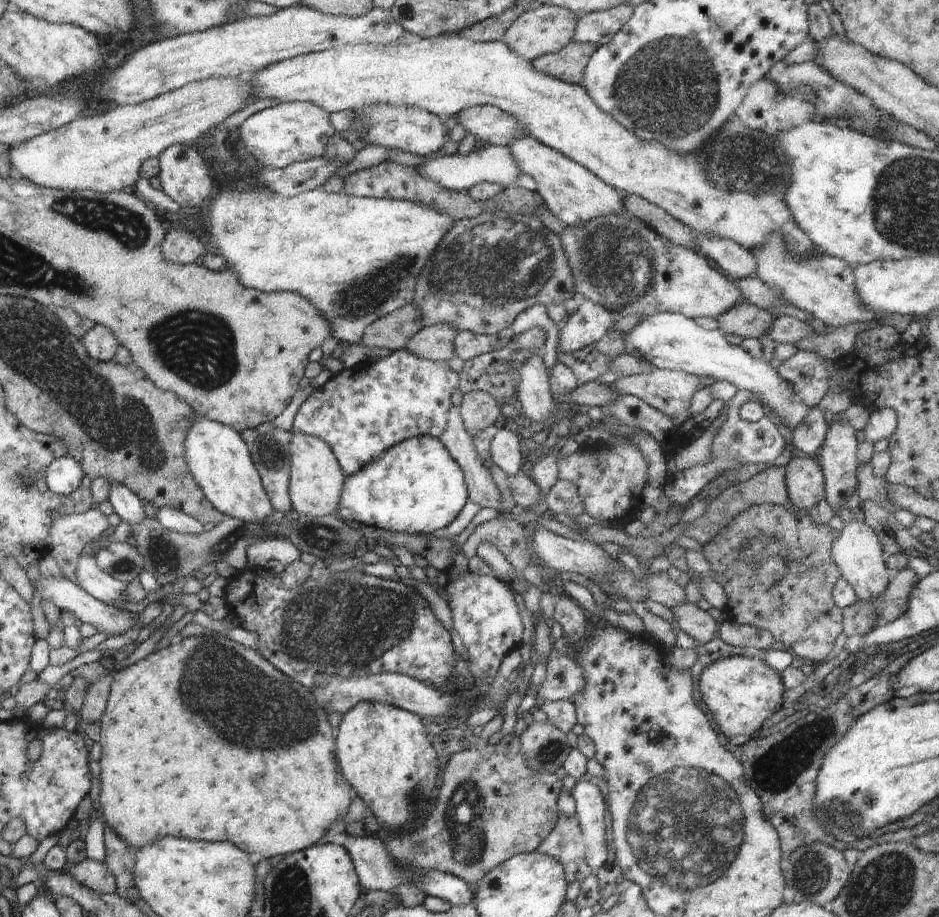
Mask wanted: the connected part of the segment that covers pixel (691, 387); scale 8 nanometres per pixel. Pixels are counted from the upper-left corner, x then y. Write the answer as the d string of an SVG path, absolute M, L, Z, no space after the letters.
M657 369L651 373L640 373L637 375L630 375L623 377L613 384L610 384L611 389L619 395L636 396L652 406L653 409L659 410L661 413L667 414L675 418L677 426L683 424L690 416L686 414L688 406L694 393L698 391L698 384L700 384L701 377L696 375L689 375L682 371L671 371L668 369Z

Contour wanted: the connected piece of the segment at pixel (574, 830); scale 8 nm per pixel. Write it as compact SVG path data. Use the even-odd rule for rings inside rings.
M560 813L554 828L548 832L536 851L555 858L561 863L568 884L570 882L581 883L594 873L587 863L583 832L575 814L567 817Z

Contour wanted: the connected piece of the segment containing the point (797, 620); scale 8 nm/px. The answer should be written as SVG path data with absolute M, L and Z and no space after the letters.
M760 503L742 508L742 512L736 515L720 534L712 537L702 551L706 560L709 562L709 567L718 573L720 584L728 597L725 609L728 620L768 630L769 633L772 633L775 640L780 640L782 644L785 644L787 649L790 650L794 656L812 660L814 665L821 664L823 661L827 661L831 658L836 652L834 641L840 636L840 633L843 632L841 610L834 604L832 596L832 591L836 582L842 577L840 569L831 557L831 548L833 547L833 542L836 540L838 534L839 532L832 529L830 525L816 525L815 522L812 522L809 514L798 519L798 517L795 517L794 514L791 514L780 505Z

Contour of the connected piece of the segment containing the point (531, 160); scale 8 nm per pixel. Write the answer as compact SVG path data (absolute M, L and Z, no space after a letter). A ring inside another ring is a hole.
M532 135L517 137L508 146L523 173L536 180L537 191L543 196L548 210L567 225L584 225L598 217L626 211L621 192L600 180L587 168L537 141Z

